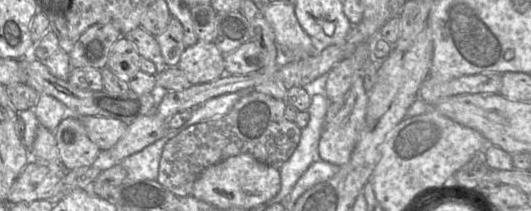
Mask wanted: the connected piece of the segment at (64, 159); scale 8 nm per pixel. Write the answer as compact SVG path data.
M69 114L54 132L60 160L67 171L91 166L101 150L87 136L78 116Z

